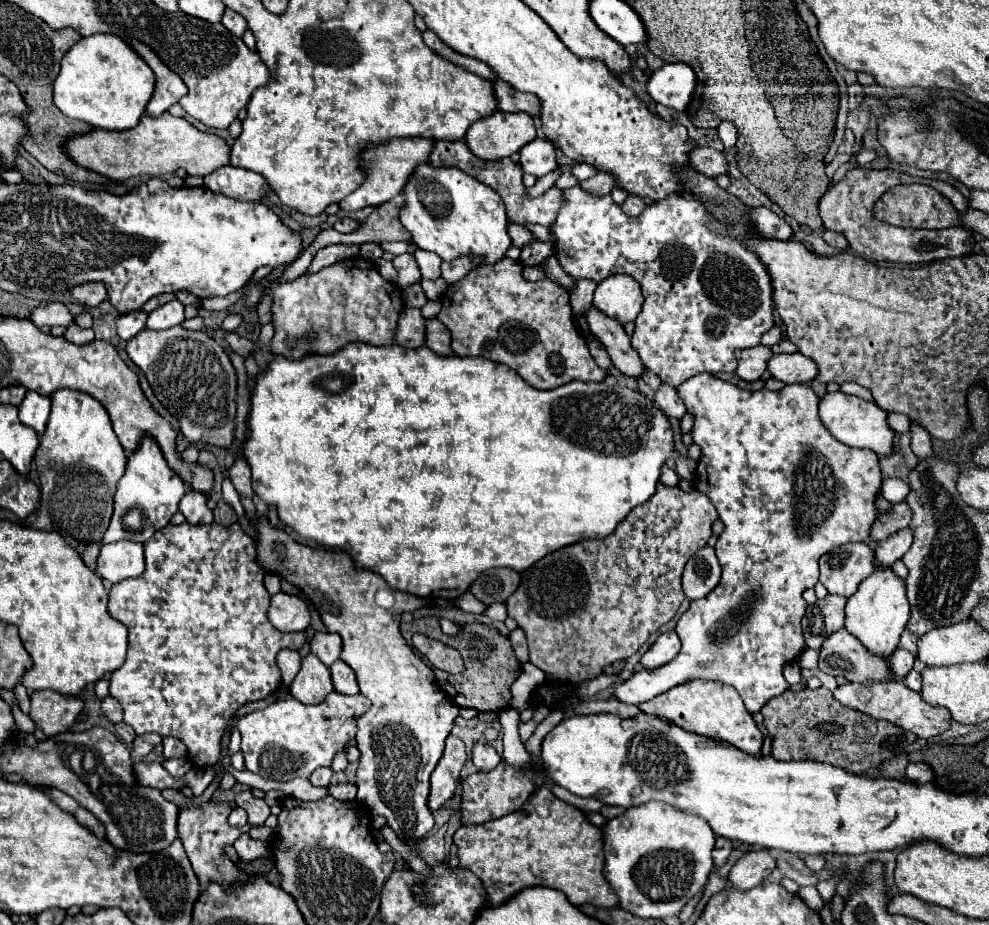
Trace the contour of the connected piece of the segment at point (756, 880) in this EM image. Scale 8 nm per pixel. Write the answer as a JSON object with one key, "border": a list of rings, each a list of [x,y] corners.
{"border":[[[758,850],[746,852],[730,870],[728,882],[734,890],[750,890],[758,886],[776,866],[776,858]]]}

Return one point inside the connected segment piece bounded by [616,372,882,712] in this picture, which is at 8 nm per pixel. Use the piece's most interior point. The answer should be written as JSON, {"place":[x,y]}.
{"place":[787,491]}

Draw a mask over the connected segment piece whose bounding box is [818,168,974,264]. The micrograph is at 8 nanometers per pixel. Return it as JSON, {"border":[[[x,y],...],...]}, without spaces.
{"border":[[[854,168],[850,170],[838,184],[834,184],[818,202],[820,218],[824,222],[824,228],[830,228],[834,232],[840,232],[850,242],[852,250],[858,256],[864,256],[866,260],[884,260],[884,262],[904,262],[904,264],[918,264],[918,262],[932,262],[940,258],[954,258],[954,256],[966,256],[972,252],[972,232],[964,230],[960,226],[946,228],[946,230],[908,230],[890,226],[884,222],[878,222],[872,214],[874,202],[884,194],[884,186],[892,188],[896,184],[908,184],[908,182],[922,182],[938,192],[942,192],[958,212],[966,212],[968,200],[948,182],[940,180],[928,180],[928,178],[916,178],[908,176],[896,170],[872,170],[872,168]]]}

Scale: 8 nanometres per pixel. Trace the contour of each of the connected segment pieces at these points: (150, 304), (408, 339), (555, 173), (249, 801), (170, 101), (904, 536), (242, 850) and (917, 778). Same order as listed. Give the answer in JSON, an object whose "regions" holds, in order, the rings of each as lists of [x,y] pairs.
{"regions":[[[[160,294],[160,296],[154,296],[154,298],[148,300],[140,310],[146,312],[146,314],[150,314],[154,308],[158,308],[158,306],[162,306],[162,304],[166,304],[166,302],[174,300],[174,298],[176,298],[176,294]]],[[[404,308],[400,314],[400,320],[398,320],[396,344],[404,346],[404,348],[424,346],[424,322],[426,322],[426,318],[422,316],[420,310]]],[[[558,168],[558,170],[553,170],[546,174],[546,176],[539,178],[534,186],[527,188],[528,197],[537,198],[542,195],[546,190],[554,186],[555,181],[561,174],[562,172],[560,172],[560,168]]],[[[250,790],[236,794],[236,804],[248,812],[248,824],[252,828],[262,826],[266,822],[266,818],[270,816],[270,806],[264,800],[256,798]]],[[[130,42],[132,48],[136,48],[136,52],[144,58],[144,62],[154,70],[156,74],[156,88],[154,88],[154,96],[146,106],[146,112],[150,116],[160,116],[164,112],[168,112],[170,106],[174,106],[182,96],[188,94],[186,84],[182,82],[182,78],[178,74],[174,74],[172,70],[168,70],[160,58],[144,44],[140,42]]],[[[910,528],[906,530],[900,530],[892,536],[888,536],[886,540],[878,542],[876,544],[876,560],[880,564],[886,564],[886,566],[892,566],[894,560],[902,558],[908,550],[910,550],[910,544],[912,544],[912,534],[910,534]]],[[[246,832],[234,842],[234,848],[240,856],[242,862],[252,862],[256,858],[262,858],[266,852],[270,852],[270,842],[262,842],[262,840],[252,840]]],[[[922,762],[910,763],[905,771],[906,778],[918,784],[925,784],[933,780],[934,773],[930,766]]]]}

